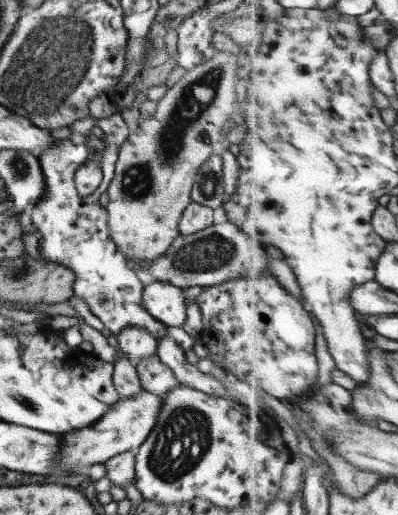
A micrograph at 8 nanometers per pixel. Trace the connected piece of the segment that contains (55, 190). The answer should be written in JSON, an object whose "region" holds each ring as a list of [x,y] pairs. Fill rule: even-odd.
{"region":[[[91,115],[72,122],[68,126],[69,136],[58,140],[55,145],[47,147],[39,155],[39,167],[43,173],[45,194],[33,206],[31,224],[41,238],[41,249],[38,251],[43,260],[57,262],[73,274],[73,295],[87,304],[91,314],[97,317],[104,326],[107,335],[117,336],[121,327],[145,327],[153,337],[158,339],[167,335],[166,328],[161,326],[141,304],[143,284],[135,272],[125,264],[126,258],[117,251],[117,245],[109,237],[106,210],[99,204],[99,194],[105,192],[114,172],[114,164],[121,143],[128,137],[126,122],[117,118],[95,118]],[[91,128],[99,128],[105,134],[105,148],[101,152],[101,180],[97,188],[88,195],[81,196],[75,190],[73,175],[77,167],[87,159],[89,148],[84,139]]]}

